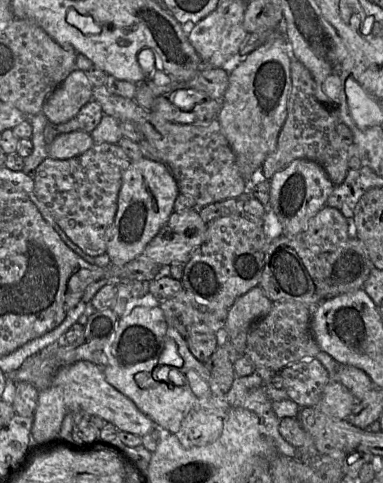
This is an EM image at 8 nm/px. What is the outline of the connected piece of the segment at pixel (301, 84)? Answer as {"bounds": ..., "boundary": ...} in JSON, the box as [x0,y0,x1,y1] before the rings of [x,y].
{"bounds":[257,56,348,186],"boundary":[[[291,56],[290,64],[290,92],[287,103],[287,116],[278,136],[275,150],[265,159],[258,172],[257,179],[271,180],[273,175],[287,167],[295,159],[307,159],[319,164],[327,173],[328,177],[338,186],[345,180],[348,173],[348,145],[342,142],[336,132],[336,125],[340,122],[337,108],[326,108],[316,97],[316,83],[310,71],[296,58]]]}

